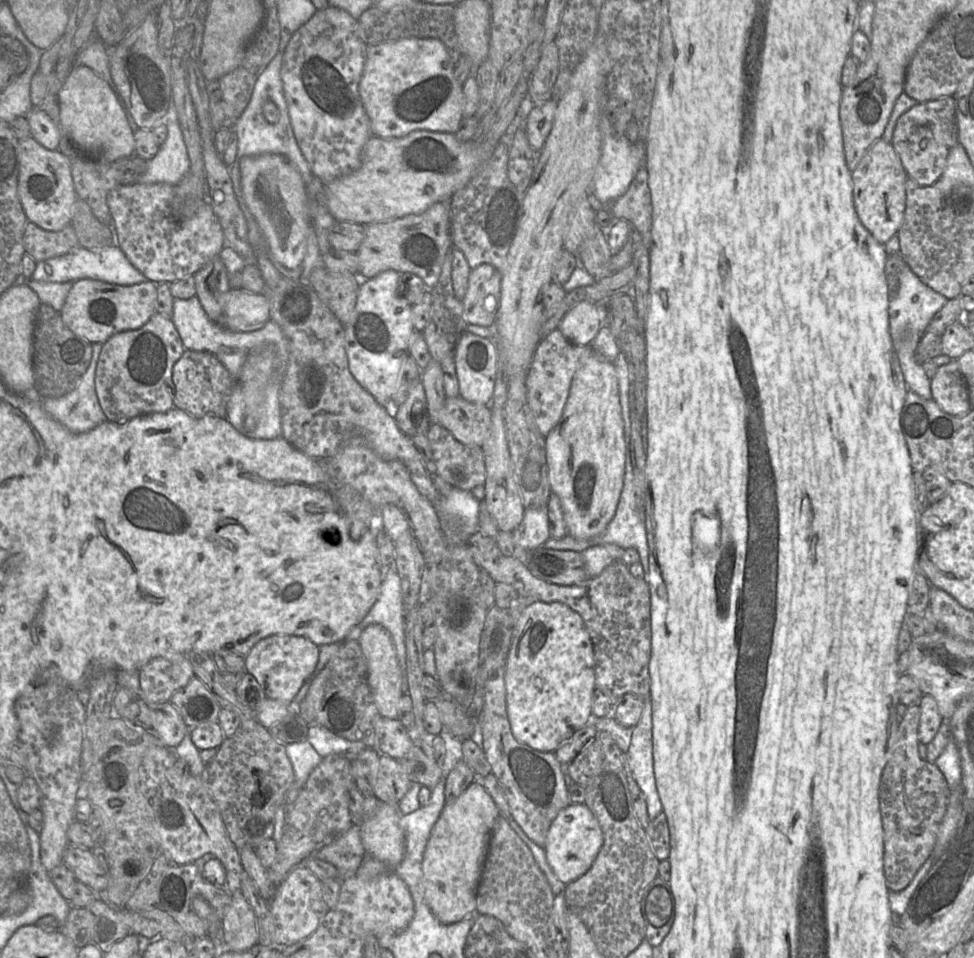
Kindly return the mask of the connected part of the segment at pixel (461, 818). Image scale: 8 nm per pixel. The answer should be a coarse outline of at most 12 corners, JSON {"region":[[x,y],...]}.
{"region":[[474,781],[446,802],[422,863],[443,924],[476,915],[499,810]]}

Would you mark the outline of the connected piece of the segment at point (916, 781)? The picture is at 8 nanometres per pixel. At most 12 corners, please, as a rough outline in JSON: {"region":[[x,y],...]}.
{"region":[[907,706],[879,785],[884,876],[906,888],[949,799]]}

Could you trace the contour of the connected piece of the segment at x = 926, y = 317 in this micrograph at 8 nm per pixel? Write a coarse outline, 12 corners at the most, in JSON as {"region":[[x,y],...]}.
{"region":[[909,267],[890,298],[889,333],[908,391],[931,399],[916,349],[948,299]]}

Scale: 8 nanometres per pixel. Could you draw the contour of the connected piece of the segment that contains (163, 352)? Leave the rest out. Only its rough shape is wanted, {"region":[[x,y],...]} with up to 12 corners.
{"region":[[158,313],[110,337],[95,371],[107,421],[173,409],[185,350]]}

